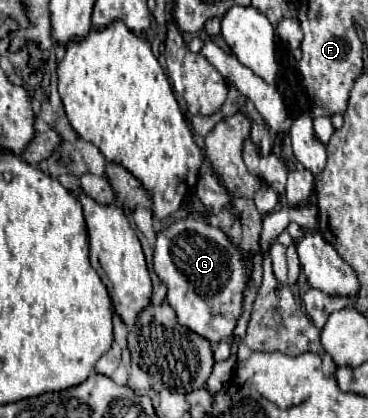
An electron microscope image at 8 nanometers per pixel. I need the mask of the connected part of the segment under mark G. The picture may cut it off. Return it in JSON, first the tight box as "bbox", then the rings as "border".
{"bbox":[154,218,246,342],"border":[[[186,218],[156,236],[154,272],[166,284],[166,300],[174,308],[178,324],[206,338],[222,342],[232,336],[242,312],[242,290],[246,288],[246,264],[228,236],[204,220]]]}

